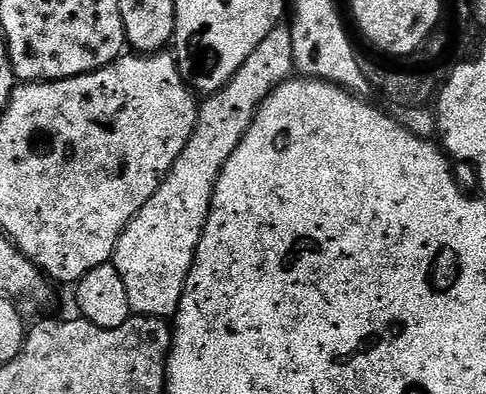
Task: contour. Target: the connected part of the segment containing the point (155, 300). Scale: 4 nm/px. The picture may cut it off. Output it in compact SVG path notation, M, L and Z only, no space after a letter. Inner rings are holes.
M281 25L246 57L246 65L238 69L221 91L199 104L200 116L190 141L186 141L186 149L178 153L178 161L174 161L154 197L150 197L130 225L126 225L112 255L111 264L118 269L122 285L126 285L126 297L130 297L132 315L167 320L175 316L196 256L196 246L212 208L218 177L226 161L230 161L230 153L238 149L242 137L250 129L264 98L275 87L293 78L295 65L292 32Z

